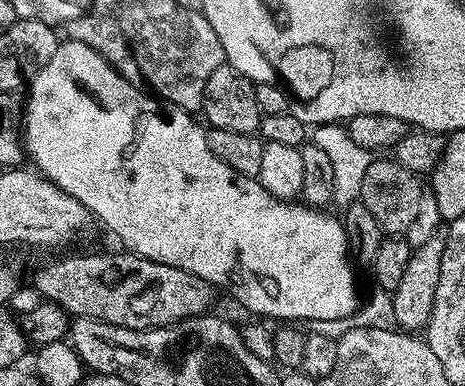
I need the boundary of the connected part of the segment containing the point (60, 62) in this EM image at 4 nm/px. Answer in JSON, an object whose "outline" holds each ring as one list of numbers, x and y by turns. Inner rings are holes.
{"outline":[[76,40,68,41,62,41,58,45,55,56,51,56,51,60,47,60,47,64,43,64,41,71,34,76,32,82,28,83,29,103,26,101,23,106,25,152,28,161,30,163,33,161,32,165,45,178,89,209,94,219,104,229,106,226,126,246,124,249,132,252,138,259,150,258,151,261,159,264,171,264,175,268,183,268,183,272,191,272,199,276,199,280,207,280,218,291,239,300,239,303,249,308,255,316,265,320,285,318,281,320,289,324,310,324,313,321,343,320,356,313,359,299,357,300,357,278,353,275,355,266,351,261,344,225,338,219,336,222,335,219,328,218,324,209,271,196,257,179,243,176,235,172,235,168,227,168,227,164,223,164,223,160,219,160,215,152,207,148,206,127,200,121,197,123,193,119,196,117,190,111,146,92,136,82,128,82,107,59,99,56,99,52,95,52,95,48,87,48,87,44]]}

